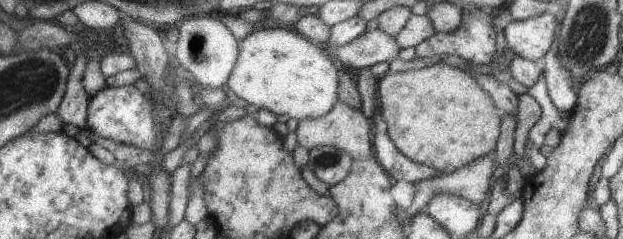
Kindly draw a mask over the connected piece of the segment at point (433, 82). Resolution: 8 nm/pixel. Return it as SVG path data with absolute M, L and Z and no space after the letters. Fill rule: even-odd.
M434 62L432 66L406 72L387 72L376 82L376 97L381 115L387 123L391 143L410 161L431 168L438 175L447 175L486 156L493 151L501 112L493 106L487 92L483 92L468 72Z

